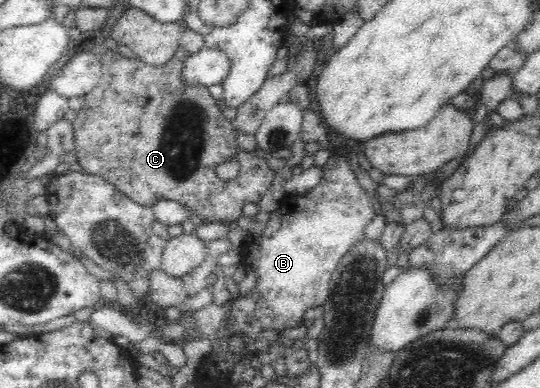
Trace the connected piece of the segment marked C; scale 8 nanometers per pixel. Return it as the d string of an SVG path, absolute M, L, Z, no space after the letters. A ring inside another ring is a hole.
M183 49L177 50L177 53L173 55L173 58L161 66L151 66L145 64L139 59L127 59L119 55L117 50L110 50L104 53L100 59L102 64L102 75L99 82L93 90L90 90L87 94L84 94L83 104L81 110L77 113L77 118L72 121L74 135L75 135L75 153L78 158L78 163L81 165L81 170L87 174L94 174L103 177L107 182L114 184L117 190L120 190L123 194L126 194L133 202L141 204L143 206L152 205L158 200L175 200L187 208L187 211L191 211L193 215L199 215L200 220L205 219L206 222L221 222L222 220L236 221L237 218L243 215L243 206L249 202L259 203L261 198L273 182L274 170L271 170L267 166L267 161L261 157L258 157L254 152L243 150L237 141L235 141L236 131L235 126L232 125L232 121L225 118L217 106L217 100L215 100L209 89L206 86L189 86L182 81L182 68L187 60L187 57L191 55L185 53ZM234 157L240 164L239 174L231 180L222 180L217 177L215 168L225 162L227 158Z

